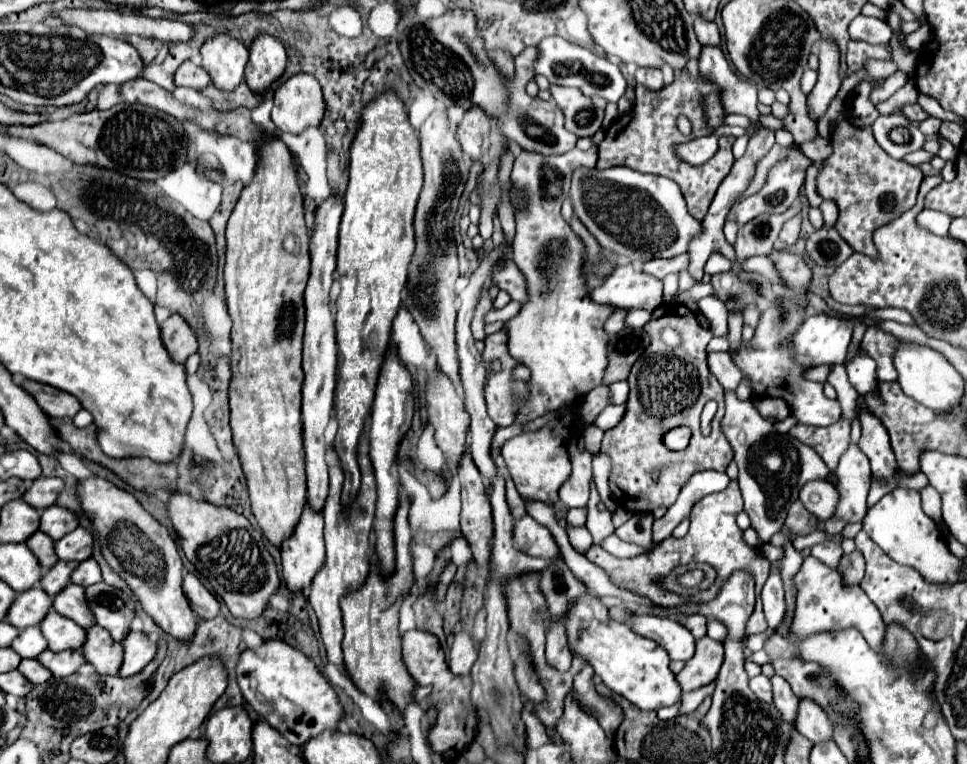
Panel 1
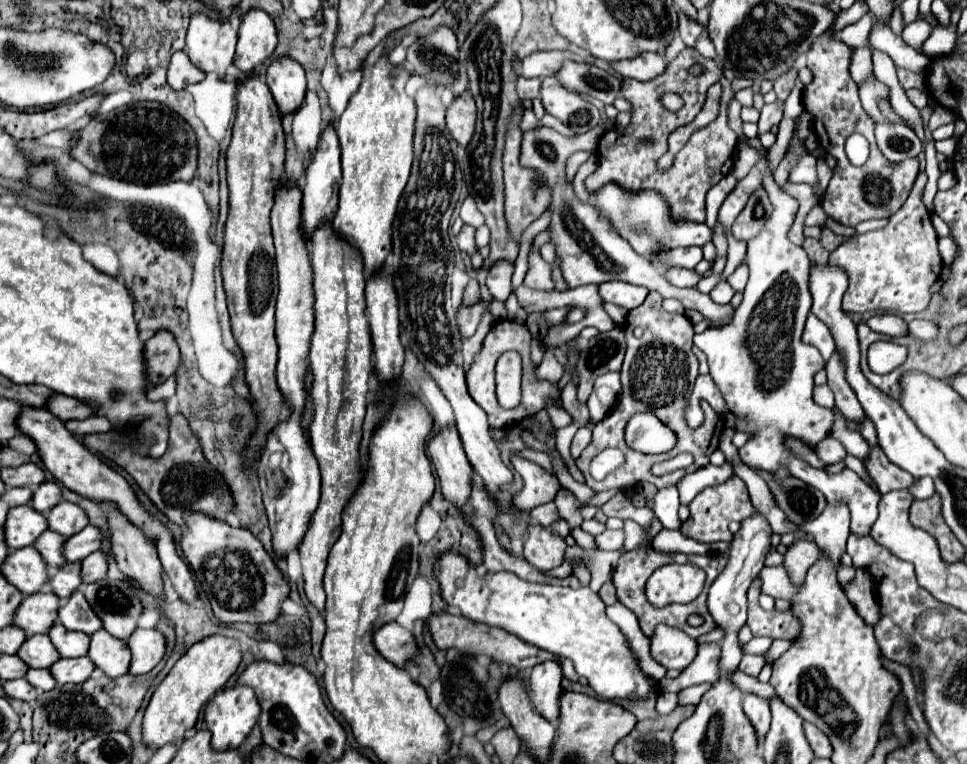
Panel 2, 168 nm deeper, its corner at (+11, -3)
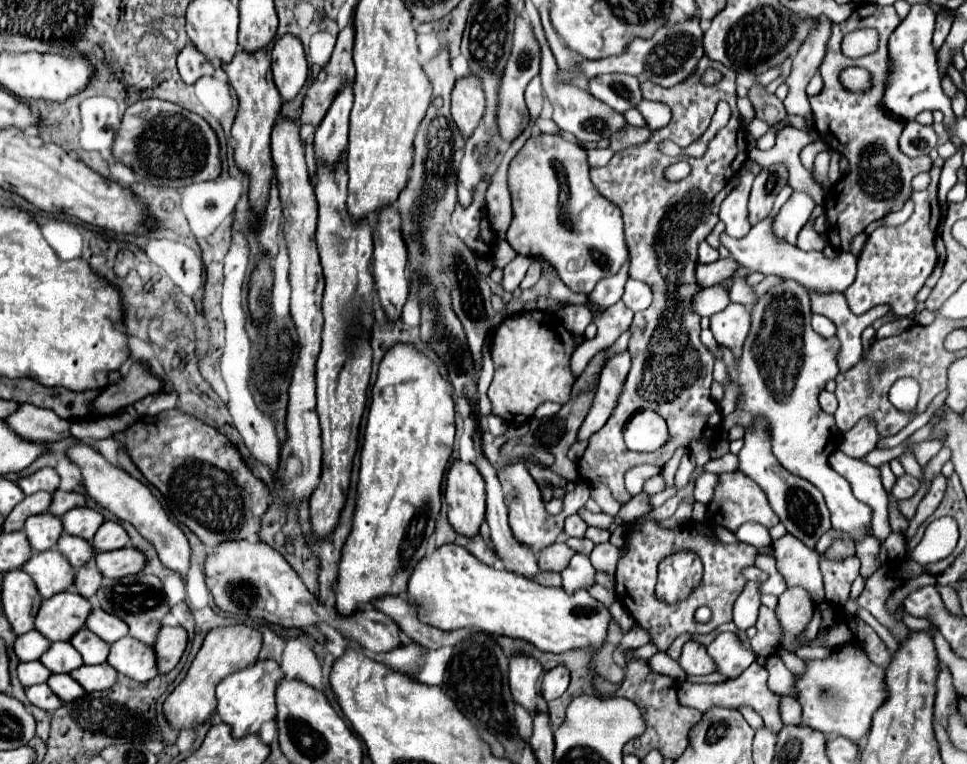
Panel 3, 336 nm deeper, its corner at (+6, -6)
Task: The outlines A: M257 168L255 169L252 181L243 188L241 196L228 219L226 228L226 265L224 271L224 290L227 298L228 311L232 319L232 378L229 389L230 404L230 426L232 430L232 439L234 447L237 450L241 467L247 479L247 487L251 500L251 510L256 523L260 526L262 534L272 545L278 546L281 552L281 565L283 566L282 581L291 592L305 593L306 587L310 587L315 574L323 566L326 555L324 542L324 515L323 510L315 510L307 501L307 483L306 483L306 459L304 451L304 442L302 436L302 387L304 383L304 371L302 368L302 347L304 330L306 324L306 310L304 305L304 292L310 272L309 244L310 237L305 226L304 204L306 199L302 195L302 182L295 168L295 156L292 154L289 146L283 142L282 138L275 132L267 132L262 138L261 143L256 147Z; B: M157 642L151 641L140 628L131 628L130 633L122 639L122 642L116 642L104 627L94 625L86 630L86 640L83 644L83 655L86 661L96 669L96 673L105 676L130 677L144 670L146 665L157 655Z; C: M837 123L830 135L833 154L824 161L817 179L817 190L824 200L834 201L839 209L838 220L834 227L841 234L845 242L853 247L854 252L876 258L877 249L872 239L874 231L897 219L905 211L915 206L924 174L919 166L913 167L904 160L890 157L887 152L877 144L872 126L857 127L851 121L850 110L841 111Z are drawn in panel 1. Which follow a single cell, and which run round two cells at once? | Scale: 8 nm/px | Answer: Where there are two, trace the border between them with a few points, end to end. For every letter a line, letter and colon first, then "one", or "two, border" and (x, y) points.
A: two, border (306, 500), (292, 532), (279, 547)
B: two, border (122, 642), (123, 657), (118, 675)
C: one

